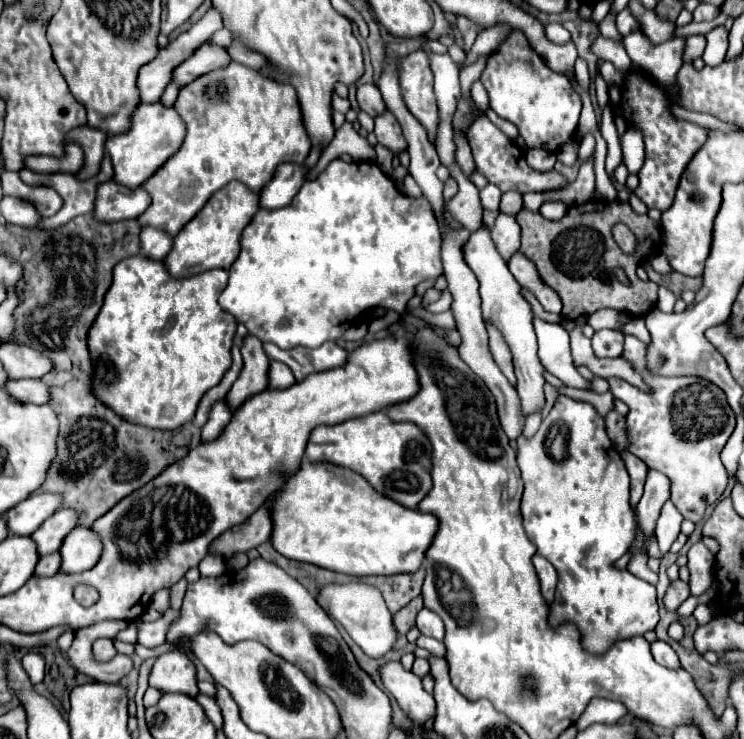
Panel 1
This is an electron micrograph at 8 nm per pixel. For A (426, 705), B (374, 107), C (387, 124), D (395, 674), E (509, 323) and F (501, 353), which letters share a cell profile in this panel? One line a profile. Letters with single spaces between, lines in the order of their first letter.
A D
B
C
E
F

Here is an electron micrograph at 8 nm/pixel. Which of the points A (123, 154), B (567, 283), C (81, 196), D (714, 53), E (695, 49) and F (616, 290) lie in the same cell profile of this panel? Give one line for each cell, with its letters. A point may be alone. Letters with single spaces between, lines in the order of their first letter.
A
B F
C
D
E

